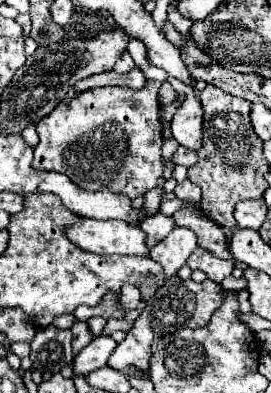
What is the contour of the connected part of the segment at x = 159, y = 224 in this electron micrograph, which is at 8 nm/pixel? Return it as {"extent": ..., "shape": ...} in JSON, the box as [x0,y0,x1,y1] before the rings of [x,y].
{"extent":[139,214,175,244],"shape":[[[155,214],[155,216],[149,216],[145,222],[141,222],[139,224],[141,226],[141,230],[145,230],[145,234],[147,234],[147,238],[149,238],[149,244],[157,244],[157,242],[161,242],[171,230],[173,230],[173,226],[175,226],[175,222],[169,218],[169,216],[165,216],[165,214]]]}

